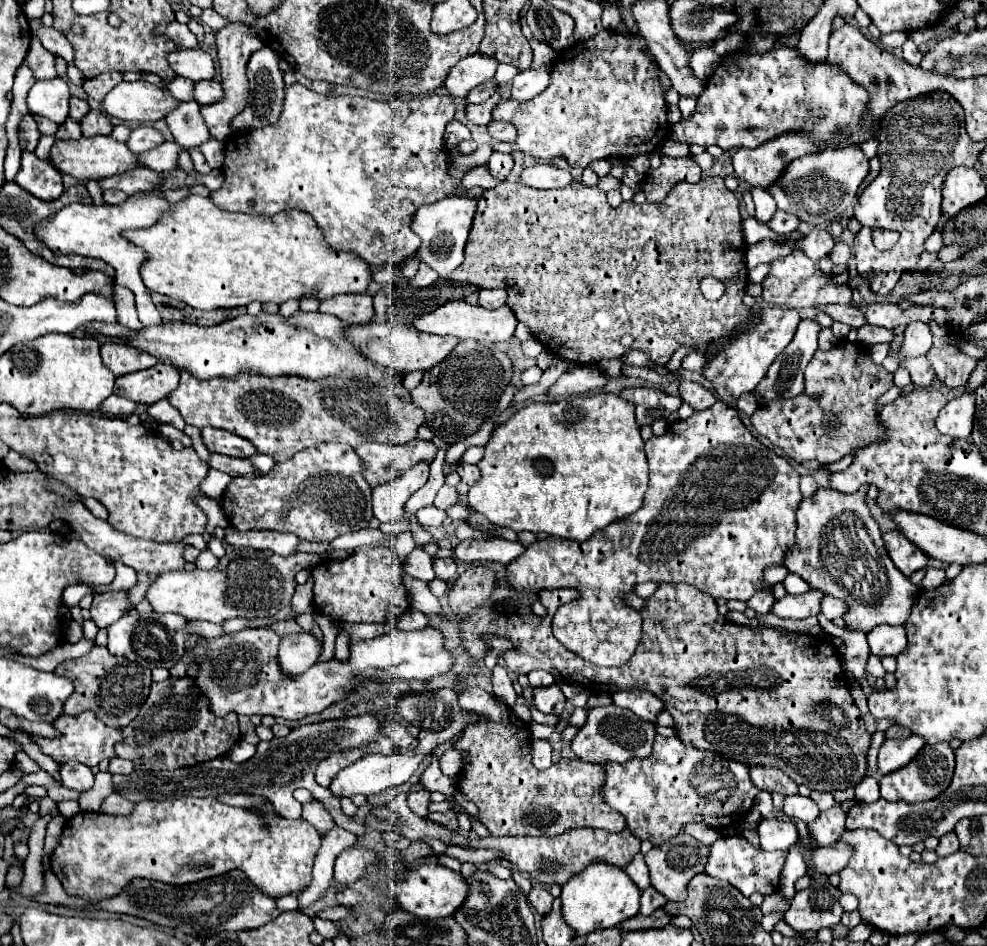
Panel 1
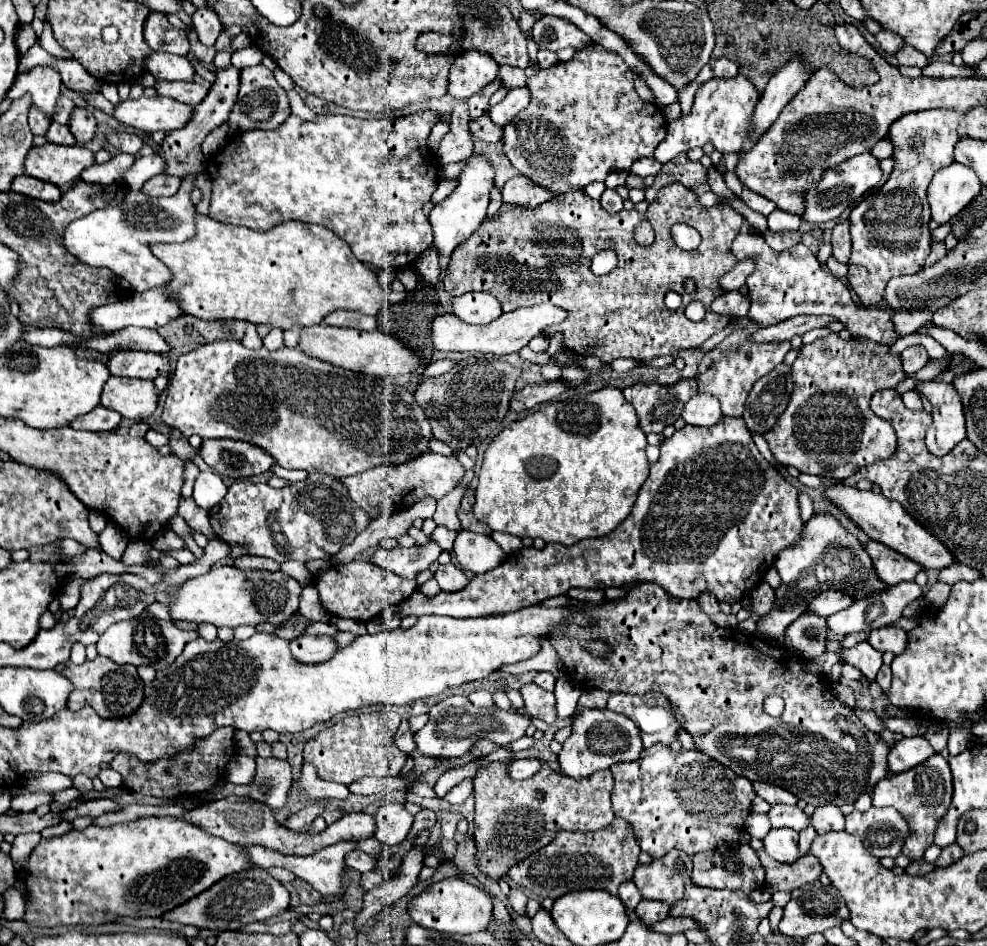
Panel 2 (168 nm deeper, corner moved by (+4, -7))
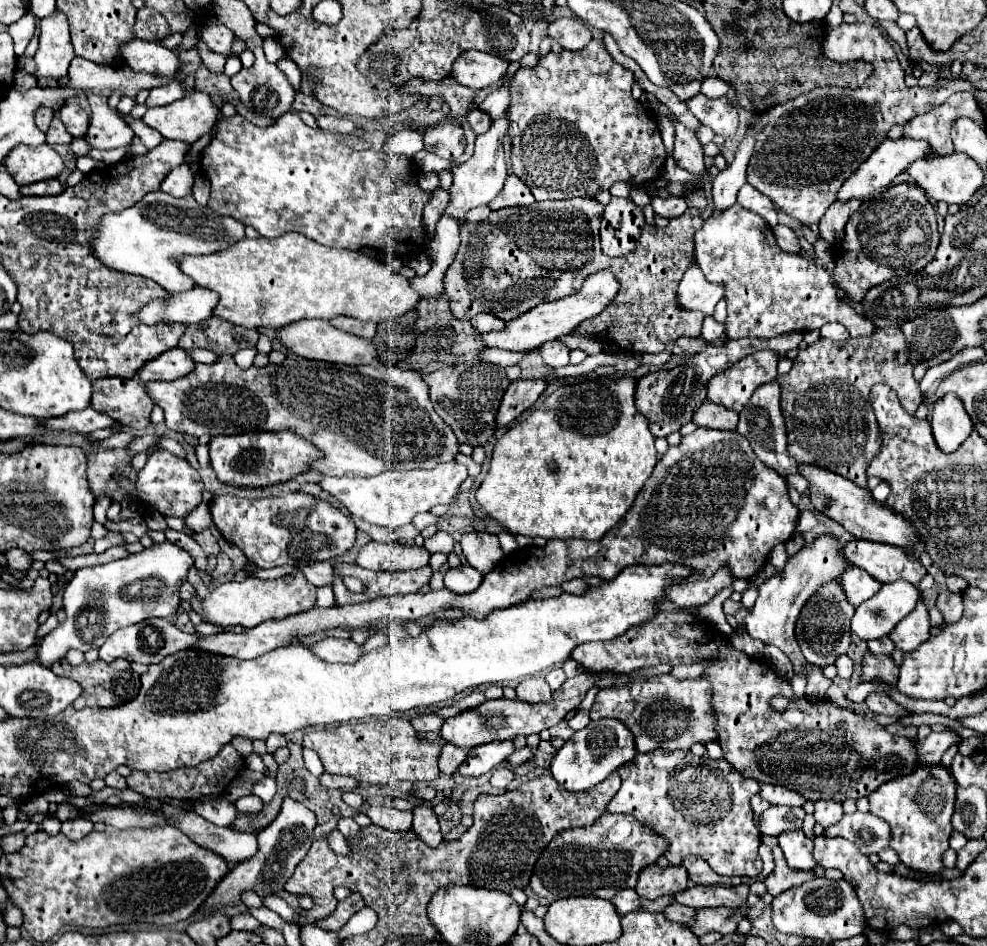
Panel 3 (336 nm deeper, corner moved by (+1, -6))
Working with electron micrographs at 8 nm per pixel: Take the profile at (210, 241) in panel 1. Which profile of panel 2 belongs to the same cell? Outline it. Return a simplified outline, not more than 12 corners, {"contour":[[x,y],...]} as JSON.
{"contour":[[198,214],[154,244],[200,320],[376,316],[378,274],[322,226]]}

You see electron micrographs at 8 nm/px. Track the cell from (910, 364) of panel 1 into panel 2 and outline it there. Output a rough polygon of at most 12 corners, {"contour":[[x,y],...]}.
{"contour":[[918,381],[932,402],[926,446],[944,456],[966,438],[952,384]]}

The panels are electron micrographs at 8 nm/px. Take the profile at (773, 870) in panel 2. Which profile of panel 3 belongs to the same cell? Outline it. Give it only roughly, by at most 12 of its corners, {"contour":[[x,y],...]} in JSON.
{"contour":[[779,847],[775,869],[765,877],[767,893],[779,895],[815,879],[815,871],[791,869]]}

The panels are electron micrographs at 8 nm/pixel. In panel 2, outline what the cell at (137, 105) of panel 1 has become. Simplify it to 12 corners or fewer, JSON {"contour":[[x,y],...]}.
{"contour":[[172,98],[124,100],[114,118],[152,134],[180,130],[194,106]]}

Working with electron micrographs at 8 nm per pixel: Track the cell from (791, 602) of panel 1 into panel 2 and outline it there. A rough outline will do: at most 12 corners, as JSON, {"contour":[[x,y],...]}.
{"contour":[[826,590],[808,610],[826,618],[852,606],[856,598],[844,590]]}

